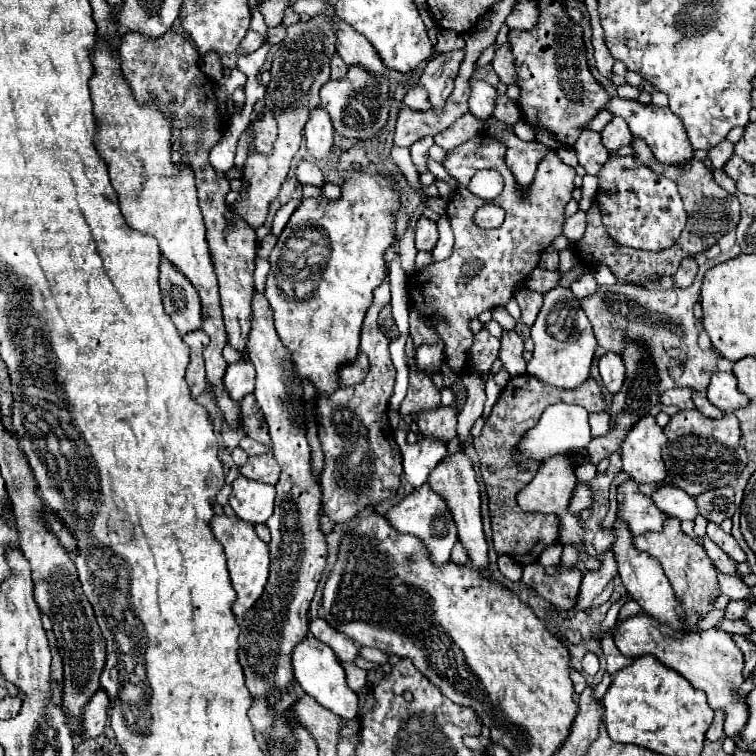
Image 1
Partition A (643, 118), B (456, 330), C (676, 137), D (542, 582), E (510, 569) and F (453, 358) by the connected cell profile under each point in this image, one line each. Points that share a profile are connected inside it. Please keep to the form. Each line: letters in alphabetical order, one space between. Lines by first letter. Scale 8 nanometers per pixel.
A C
B F
D
E

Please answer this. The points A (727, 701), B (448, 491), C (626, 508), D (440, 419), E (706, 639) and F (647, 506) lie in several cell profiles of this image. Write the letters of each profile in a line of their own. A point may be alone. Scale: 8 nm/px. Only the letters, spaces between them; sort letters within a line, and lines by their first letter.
A E
B
C F
D

